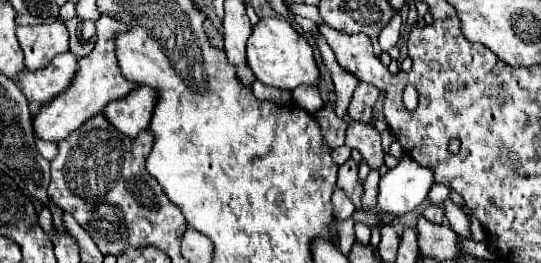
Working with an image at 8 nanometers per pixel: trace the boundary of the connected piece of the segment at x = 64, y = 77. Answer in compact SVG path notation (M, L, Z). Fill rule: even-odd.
M70 52L60 54L46 66L44 70L22 70L18 74L18 84L22 88L22 94L28 98L28 102L34 106L40 106L42 102L48 102L54 98L54 94L62 92L70 84L70 76L74 76L76 70L76 56Z

